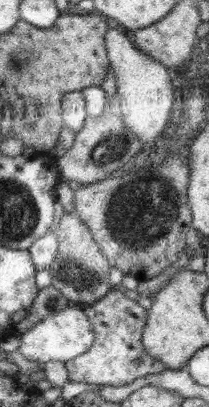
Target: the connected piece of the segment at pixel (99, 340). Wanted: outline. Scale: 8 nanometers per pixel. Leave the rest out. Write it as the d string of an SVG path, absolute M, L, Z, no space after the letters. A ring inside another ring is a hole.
M115 287L97 302L82 307L94 332L93 344L79 356L65 361L68 380L95 385L123 386L149 374L159 374L164 368L153 368L154 358L142 343L148 311L136 300L125 296L124 289Z

